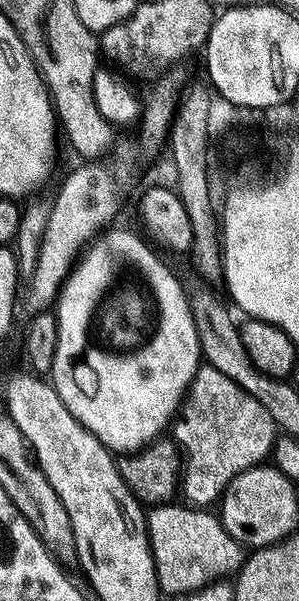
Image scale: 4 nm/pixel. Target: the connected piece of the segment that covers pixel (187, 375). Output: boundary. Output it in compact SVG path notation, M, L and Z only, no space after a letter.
M111 227L103 231L98 239L86 249L80 263L70 274L66 281L66 287L62 290L56 305L58 317L58 345L56 346L56 358L52 383L54 389L60 394L64 406L68 406L70 413L84 425L88 425L90 433L96 437L105 448L115 454L133 454L149 448L163 435L162 432L171 427L172 421L177 417L186 393L190 391L191 384L198 377L198 369L203 363L202 344L198 341L196 322L192 318L190 298L187 289L182 288L180 281L174 277L174 272L137 236L126 228Z

